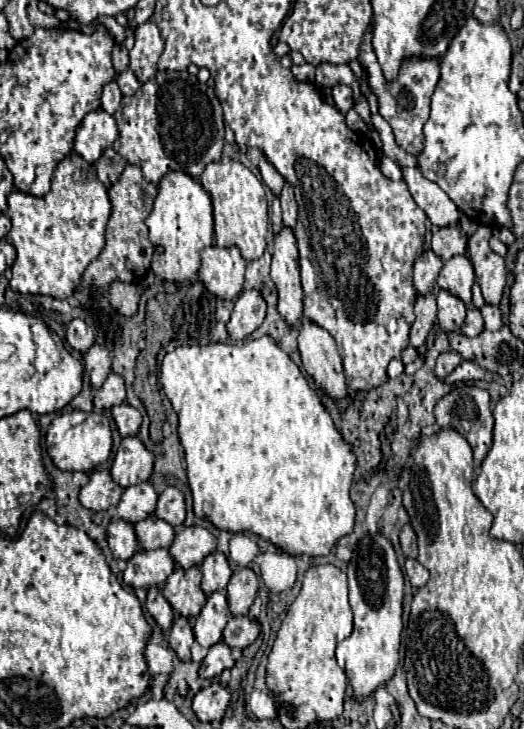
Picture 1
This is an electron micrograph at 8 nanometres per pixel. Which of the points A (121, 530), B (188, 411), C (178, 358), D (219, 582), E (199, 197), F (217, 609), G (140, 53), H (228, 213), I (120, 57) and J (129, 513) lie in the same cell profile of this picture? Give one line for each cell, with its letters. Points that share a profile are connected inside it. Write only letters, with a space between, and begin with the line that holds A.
A
B C
D
E
F
G
H
I
J

